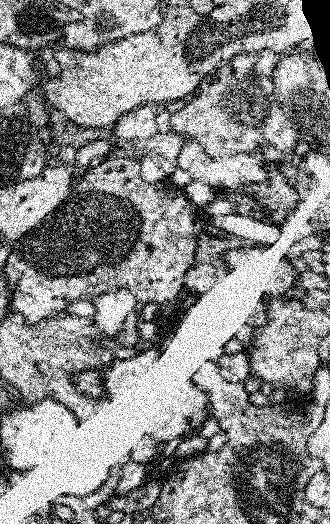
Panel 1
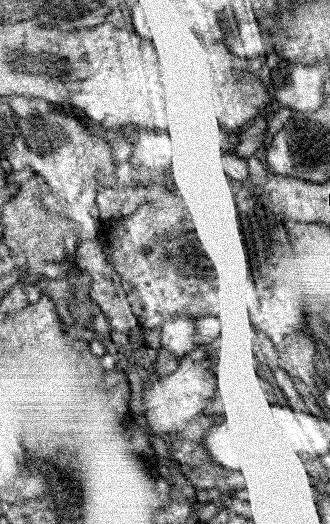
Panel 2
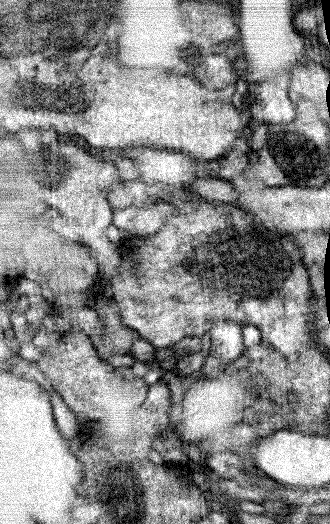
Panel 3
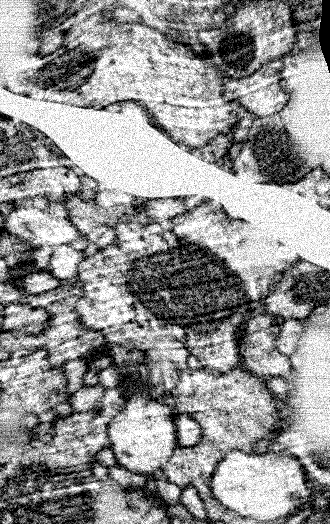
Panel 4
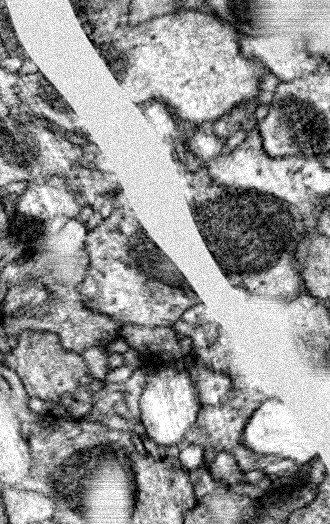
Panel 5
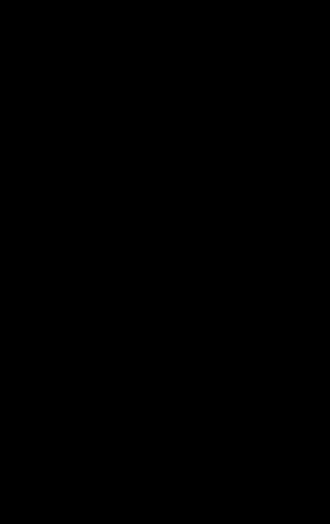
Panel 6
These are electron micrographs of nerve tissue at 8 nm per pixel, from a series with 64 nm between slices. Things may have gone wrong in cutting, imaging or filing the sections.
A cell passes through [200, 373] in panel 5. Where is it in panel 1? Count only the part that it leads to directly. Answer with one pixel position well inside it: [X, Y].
[88, 382]

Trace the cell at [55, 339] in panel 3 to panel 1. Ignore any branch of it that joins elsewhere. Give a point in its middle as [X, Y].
[316, 300]

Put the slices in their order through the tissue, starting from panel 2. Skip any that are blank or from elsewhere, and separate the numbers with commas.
2, 3, 1, 4, 5

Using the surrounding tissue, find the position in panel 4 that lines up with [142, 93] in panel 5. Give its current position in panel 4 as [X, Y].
[118, 91]

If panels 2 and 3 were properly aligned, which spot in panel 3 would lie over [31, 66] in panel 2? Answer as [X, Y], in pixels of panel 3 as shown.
[42, 99]

